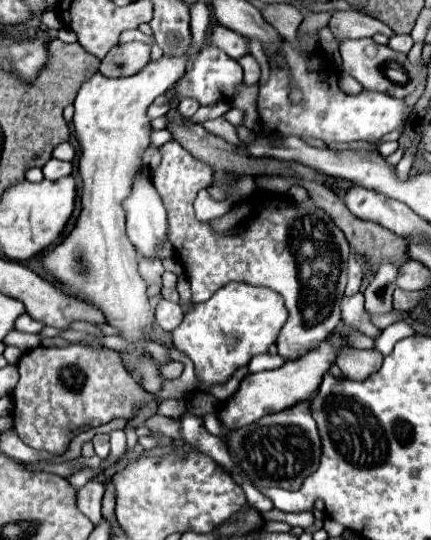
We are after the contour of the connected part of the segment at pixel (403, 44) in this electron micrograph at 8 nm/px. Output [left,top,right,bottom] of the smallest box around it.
[389,33,413,53]

